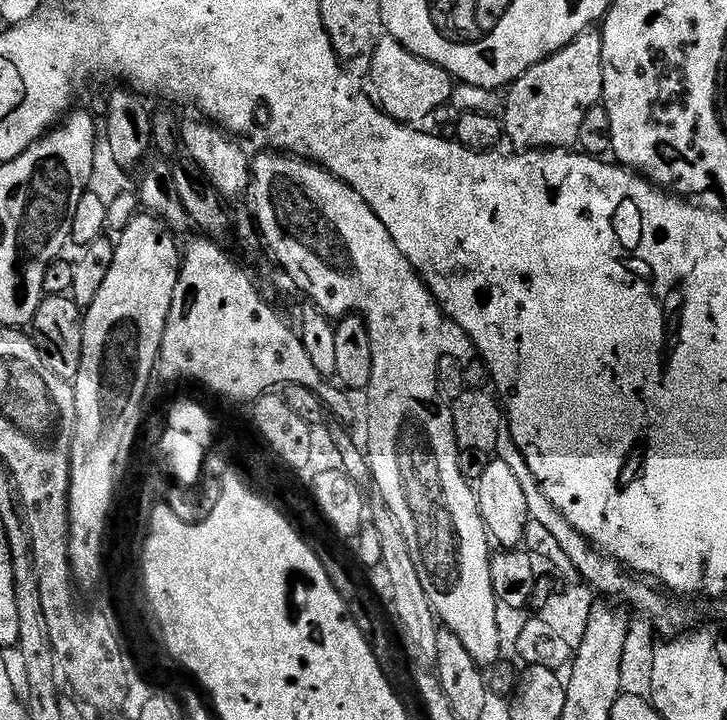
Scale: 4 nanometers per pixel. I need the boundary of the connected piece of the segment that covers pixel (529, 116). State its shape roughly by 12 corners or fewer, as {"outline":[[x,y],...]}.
{"outline":[[600,32],[510,85],[502,132],[520,150],[571,149],[601,103]]}

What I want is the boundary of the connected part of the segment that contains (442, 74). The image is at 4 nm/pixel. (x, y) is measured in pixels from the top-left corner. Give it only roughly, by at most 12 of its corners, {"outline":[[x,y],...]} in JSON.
{"outline":[[381,36],[370,69],[379,107],[419,125],[452,99],[452,75]]}

